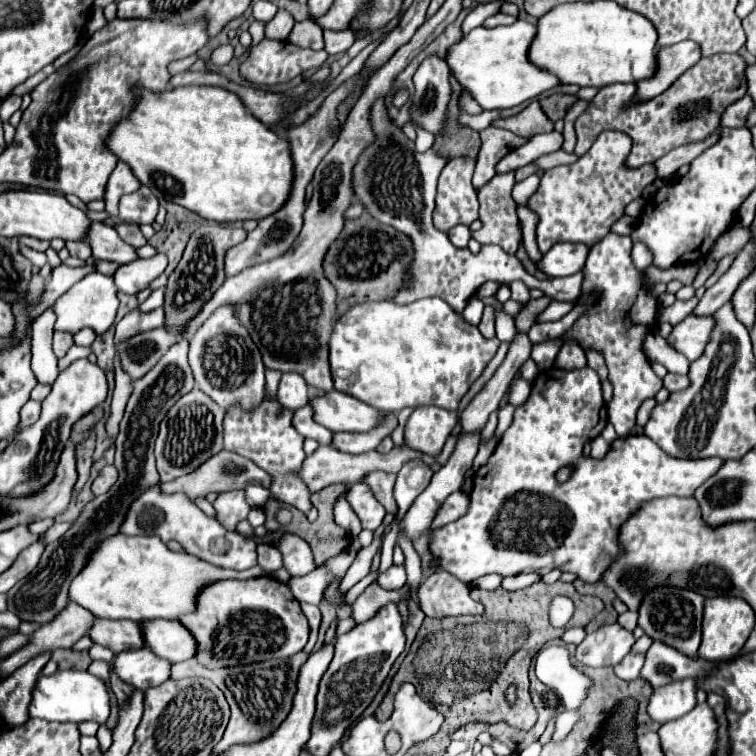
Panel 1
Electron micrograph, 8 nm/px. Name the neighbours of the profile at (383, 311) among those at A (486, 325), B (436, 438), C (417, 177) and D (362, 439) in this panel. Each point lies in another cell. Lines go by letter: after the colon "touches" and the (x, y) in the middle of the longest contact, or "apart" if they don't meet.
A: touches (482, 334)
B: touches (436, 406)
C: touches (427, 297)
D: touches (389, 411)

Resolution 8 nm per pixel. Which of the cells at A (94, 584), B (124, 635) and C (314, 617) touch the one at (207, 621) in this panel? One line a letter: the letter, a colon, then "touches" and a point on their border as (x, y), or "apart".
A: touches (202, 587)
B: apart
C: touches (308, 625)

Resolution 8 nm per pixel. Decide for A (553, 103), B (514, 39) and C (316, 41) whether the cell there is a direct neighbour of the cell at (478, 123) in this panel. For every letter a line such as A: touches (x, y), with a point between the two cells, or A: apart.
A: apart
B: touches (497, 109)
C: apart

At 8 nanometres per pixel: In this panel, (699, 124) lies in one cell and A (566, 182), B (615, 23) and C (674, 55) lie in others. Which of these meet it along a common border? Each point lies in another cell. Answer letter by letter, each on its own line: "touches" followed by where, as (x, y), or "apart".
A: touches (626, 155)
B: touches (616, 82)
C: touches (663, 90)

